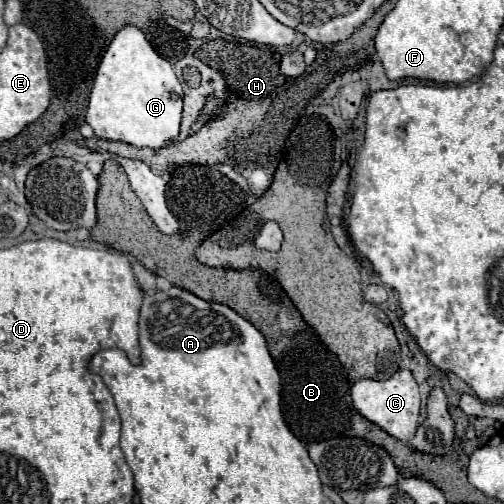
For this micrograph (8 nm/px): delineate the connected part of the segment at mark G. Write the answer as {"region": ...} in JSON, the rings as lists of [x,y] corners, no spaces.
{"region":[[[124,26],[114,40],[110,42],[88,100],[86,110],[86,122],[92,126],[98,138],[104,140],[120,140],[128,142],[132,146],[148,146],[148,148],[162,148],[170,142],[178,140],[178,128],[180,128],[180,114],[182,114],[182,86],[172,70],[172,64],[164,60],[146,40],[144,32],[136,26]]]}

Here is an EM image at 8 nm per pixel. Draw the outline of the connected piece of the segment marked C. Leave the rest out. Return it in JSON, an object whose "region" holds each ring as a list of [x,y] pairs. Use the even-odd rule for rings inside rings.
{"region":[[[408,370],[396,372],[394,376],[390,376],[384,382],[378,380],[358,380],[352,390],[352,404],[354,408],[368,418],[370,422],[374,422],[376,426],[380,426],[384,432],[388,432],[390,436],[402,440],[402,442],[410,442],[416,428],[418,428],[418,414],[420,414],[420,392],[418,392],[418,384],[412,378],[412,374]]]}

